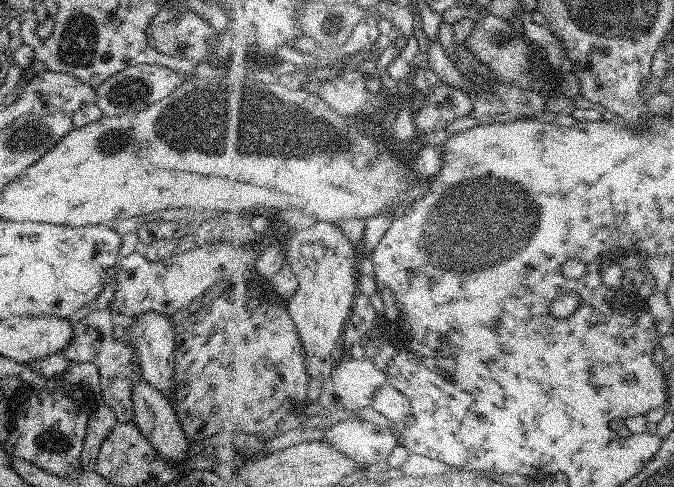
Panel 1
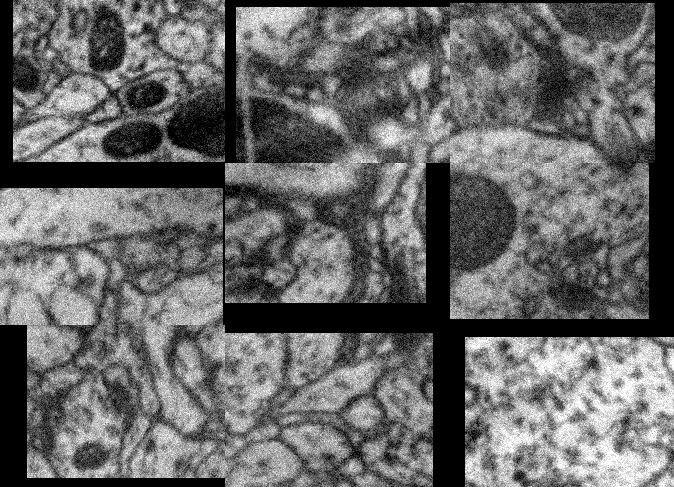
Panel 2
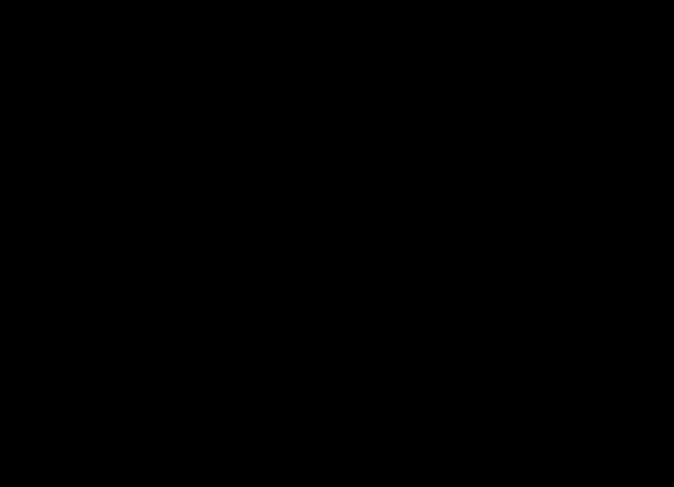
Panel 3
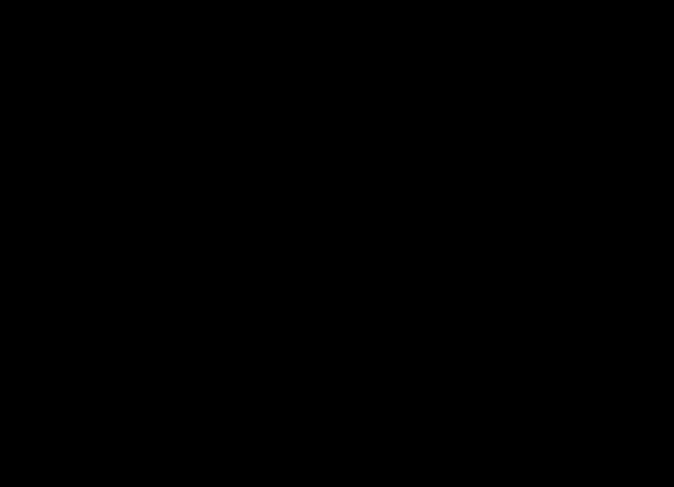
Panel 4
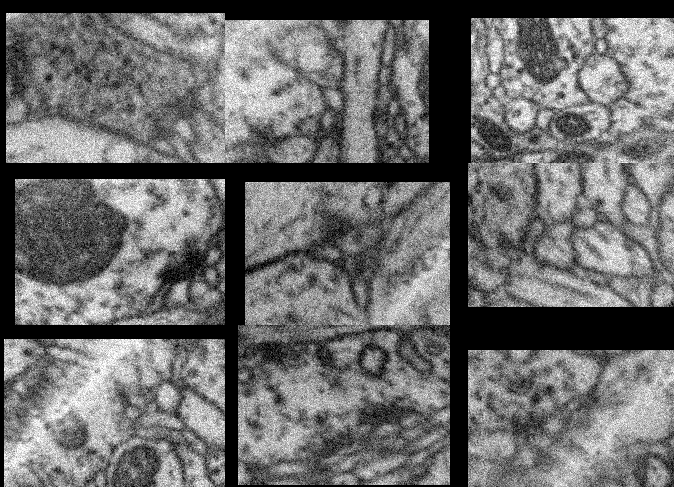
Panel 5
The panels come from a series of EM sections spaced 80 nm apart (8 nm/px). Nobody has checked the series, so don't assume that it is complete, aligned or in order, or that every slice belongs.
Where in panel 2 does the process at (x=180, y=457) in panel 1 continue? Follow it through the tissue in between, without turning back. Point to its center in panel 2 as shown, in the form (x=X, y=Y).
(x=174, y=405)

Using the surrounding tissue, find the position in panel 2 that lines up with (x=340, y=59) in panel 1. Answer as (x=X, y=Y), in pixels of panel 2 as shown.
(x=352, y=62)

